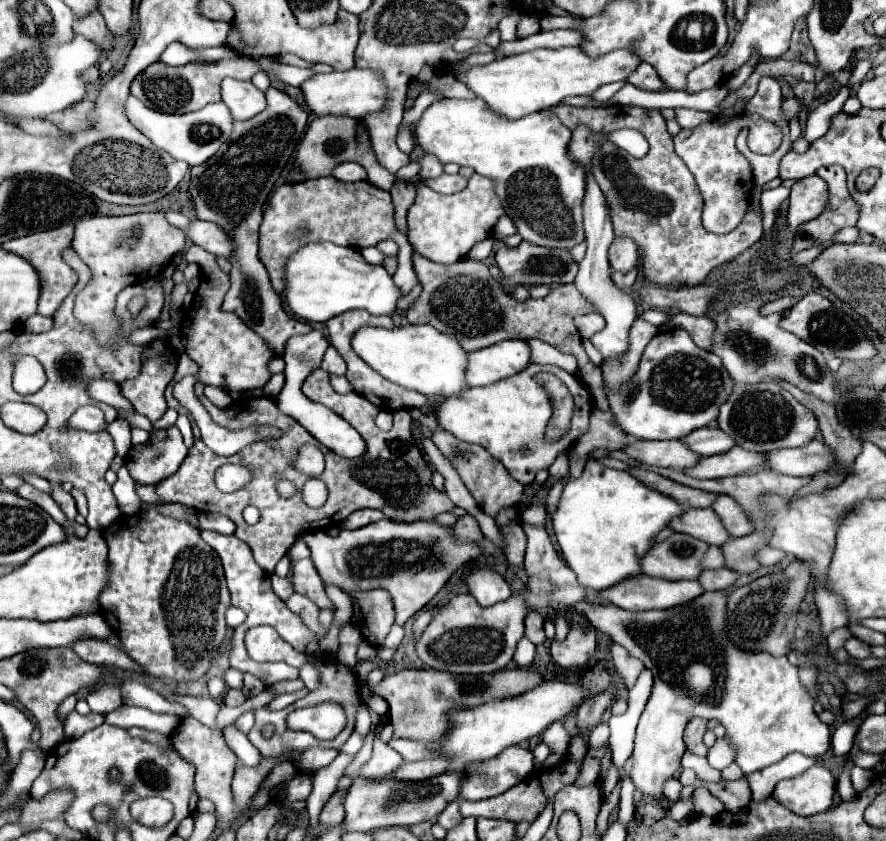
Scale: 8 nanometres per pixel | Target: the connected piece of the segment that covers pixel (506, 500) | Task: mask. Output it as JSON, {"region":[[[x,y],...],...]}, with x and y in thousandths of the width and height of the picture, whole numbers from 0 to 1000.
{"region":[[[492,512],[492,515],[488,517],[488,524],[490,524],[490,529],[497,534],[497,539],[499,539],[503,546],[508,546],[508,551],[510,551],[512,558],[517,560],[519,570],[524,572],[524,577],[528,579],[528,584],[533,586],[533,591],[537,593],[537,598],[542,600],[542,605],[544,605],[546,610],[551,610],[551,612],[558,615],[564,605],[569,605],[569,603],[573,603],[573,600],[580,600],[580,598],[585,598],[585,596],[589,593],[591,579],[589,579],[587,574],[582,574],[582,572],[573,565],[571,555],[569,555],[562,546],[558,546],[546,532],[533,529],[533,527],[524,527],[524,524],[519,524],[519,522],[515,522],[515,520],[512,520],[510,515],[506,515],[506,512]]]}

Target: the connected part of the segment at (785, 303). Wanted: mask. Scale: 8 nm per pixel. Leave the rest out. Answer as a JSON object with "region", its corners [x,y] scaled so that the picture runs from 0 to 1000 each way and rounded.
{"region":[[[886,352],[880,356],[865,360],[859,365],[858,372],[861,376],[868,375],[875,371],[884,371],[885,369],[893,367],[901,358],[901,353]]]}

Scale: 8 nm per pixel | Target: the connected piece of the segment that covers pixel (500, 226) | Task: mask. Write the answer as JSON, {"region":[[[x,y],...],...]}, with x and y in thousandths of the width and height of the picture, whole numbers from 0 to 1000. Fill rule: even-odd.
{"region":[[[567,256],[558,270],[558,277],[560,279],[580,279],[582,277],[582,270],[578,270],[578,260],[573,260],[571,256]]]}

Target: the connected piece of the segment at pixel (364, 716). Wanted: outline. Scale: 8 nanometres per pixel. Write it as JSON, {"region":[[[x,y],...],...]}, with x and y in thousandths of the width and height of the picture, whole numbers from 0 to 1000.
{"region":[[[409,841],[409,843],[404,845],[402,869],[404,869],[409,876],[413,876],[413,874],[420,869],[420,855],[418,855],[418,848],[415,848],[415,843],[413,843],[413,841]]]}

